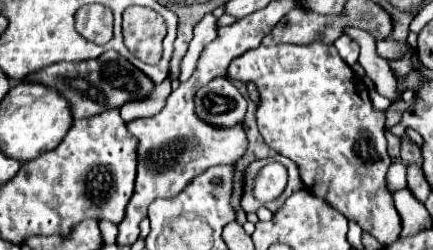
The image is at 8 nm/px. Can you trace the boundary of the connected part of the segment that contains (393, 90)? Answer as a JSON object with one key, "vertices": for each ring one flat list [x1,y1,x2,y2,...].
{"vertices":[[347,27,345,34,351,36,353,40,359,42,361,46,361,56,359,62,365,68,367,76,373,80,377,92,385,98,391,100,391,104,399,102,399,86,397,86,397,78,389,68,389,62,385,58,379,58,379,54,375,52,375,38,359,28]]}

